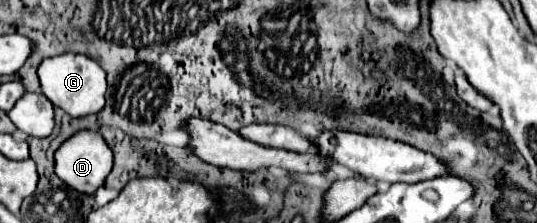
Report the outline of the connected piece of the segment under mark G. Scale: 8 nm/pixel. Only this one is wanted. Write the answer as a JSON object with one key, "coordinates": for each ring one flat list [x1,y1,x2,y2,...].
{"coordinates":[[67,52,67,54,61,54,61,56,45,58,39,64,39,80,41,80,43,94,51,100,51,104,55,108,65,110,73,118,97,114,105,106,105,92,107,92,105,72,89,56]]}

